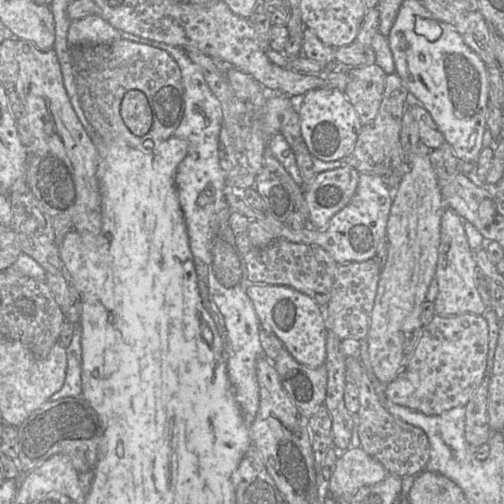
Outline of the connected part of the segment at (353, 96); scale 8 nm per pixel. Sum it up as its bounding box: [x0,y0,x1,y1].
[343,63,387,125]

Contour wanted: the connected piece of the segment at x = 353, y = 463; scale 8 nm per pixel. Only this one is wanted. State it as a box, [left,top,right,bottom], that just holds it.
[325,447,388,502]

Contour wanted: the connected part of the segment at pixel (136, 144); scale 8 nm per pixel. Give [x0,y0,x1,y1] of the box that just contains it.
[71,39,185,152]

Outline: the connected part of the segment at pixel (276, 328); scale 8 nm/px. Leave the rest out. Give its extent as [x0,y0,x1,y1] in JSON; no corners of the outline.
[246,283,328,368]

